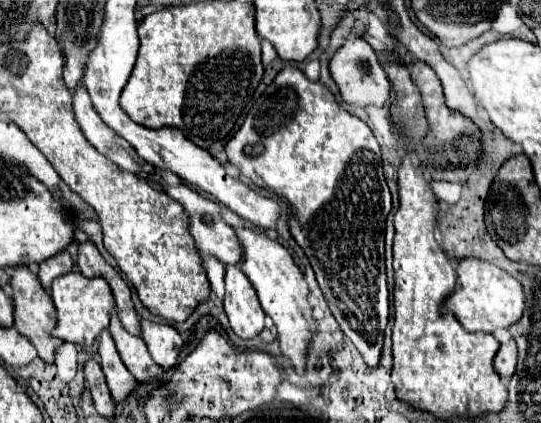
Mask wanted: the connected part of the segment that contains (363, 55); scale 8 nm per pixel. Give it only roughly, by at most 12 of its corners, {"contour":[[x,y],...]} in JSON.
{"contour":[[361,37],[335,51],[329,71],[343,99],[383,107],[391,83]]}

